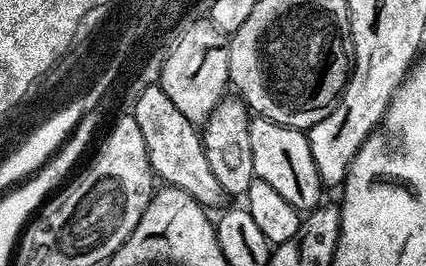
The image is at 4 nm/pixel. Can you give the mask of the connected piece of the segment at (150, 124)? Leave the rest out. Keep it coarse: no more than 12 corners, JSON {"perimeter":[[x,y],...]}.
{"perimeter":[[158,83],[131,113],[152,173],[204,209],[229,196],[198,127]]}

